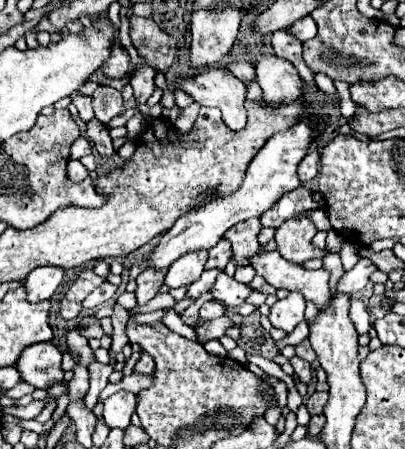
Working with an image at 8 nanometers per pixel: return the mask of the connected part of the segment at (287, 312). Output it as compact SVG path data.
M291 292L285 300L277 300L277 304L271 306L269 320L273 328L279 328L291 334L295 326L305 320L303 310L305 310L305 298L299 292Z

